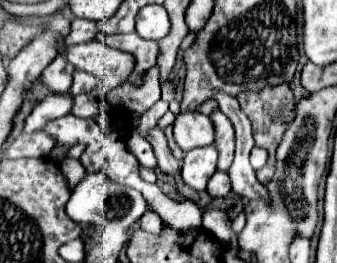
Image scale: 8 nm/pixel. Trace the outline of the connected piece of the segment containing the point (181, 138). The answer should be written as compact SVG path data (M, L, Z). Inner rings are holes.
M199 111L179 113L173 123L173 137L183 151L213 143L213 123Z

